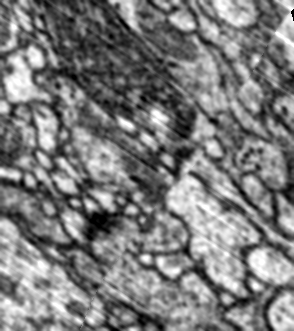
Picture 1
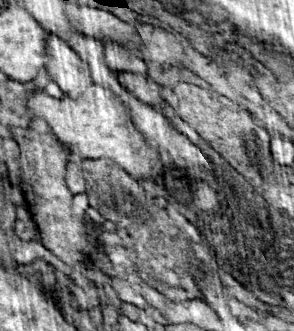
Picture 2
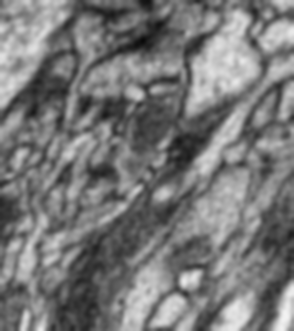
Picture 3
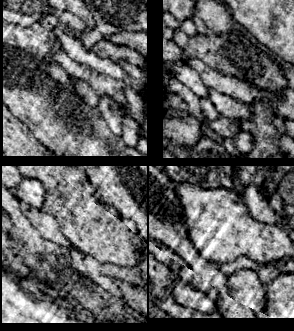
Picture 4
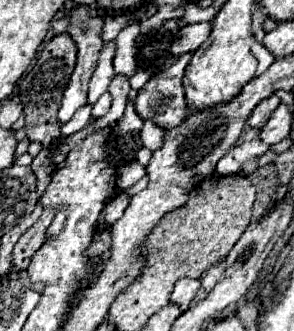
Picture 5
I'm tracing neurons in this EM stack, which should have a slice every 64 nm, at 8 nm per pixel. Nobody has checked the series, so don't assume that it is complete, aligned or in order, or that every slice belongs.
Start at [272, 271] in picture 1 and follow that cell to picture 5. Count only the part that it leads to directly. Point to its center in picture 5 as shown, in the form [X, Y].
[286, 39]

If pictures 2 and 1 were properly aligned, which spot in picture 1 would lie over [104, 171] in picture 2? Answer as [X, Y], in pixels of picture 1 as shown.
[175, 237]

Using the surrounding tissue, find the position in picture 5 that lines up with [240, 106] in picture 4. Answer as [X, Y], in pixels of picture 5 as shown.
[96, 80]

